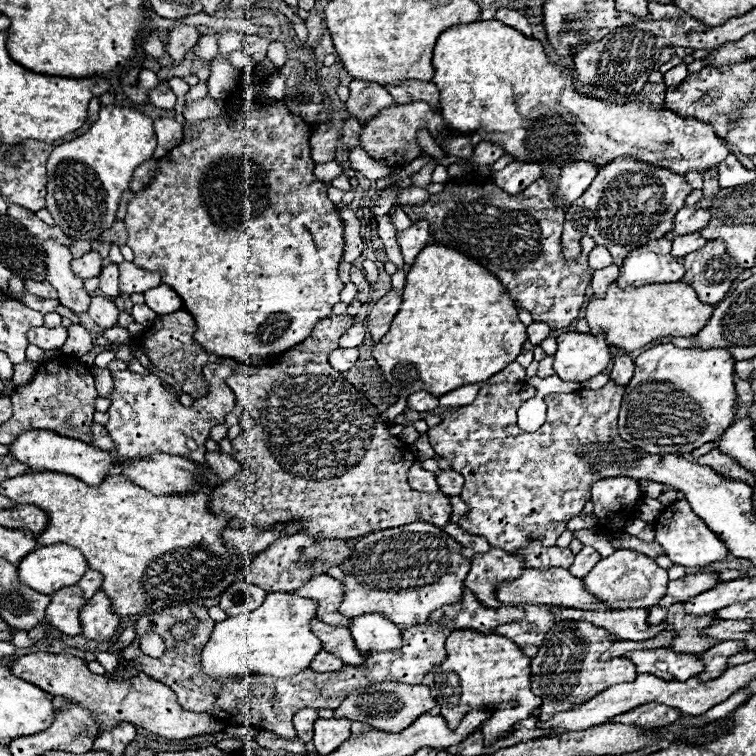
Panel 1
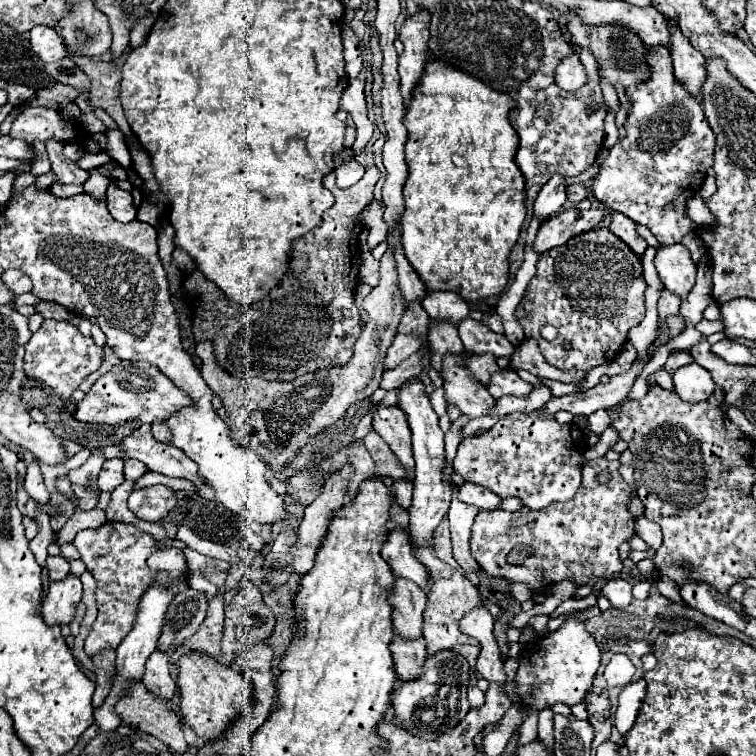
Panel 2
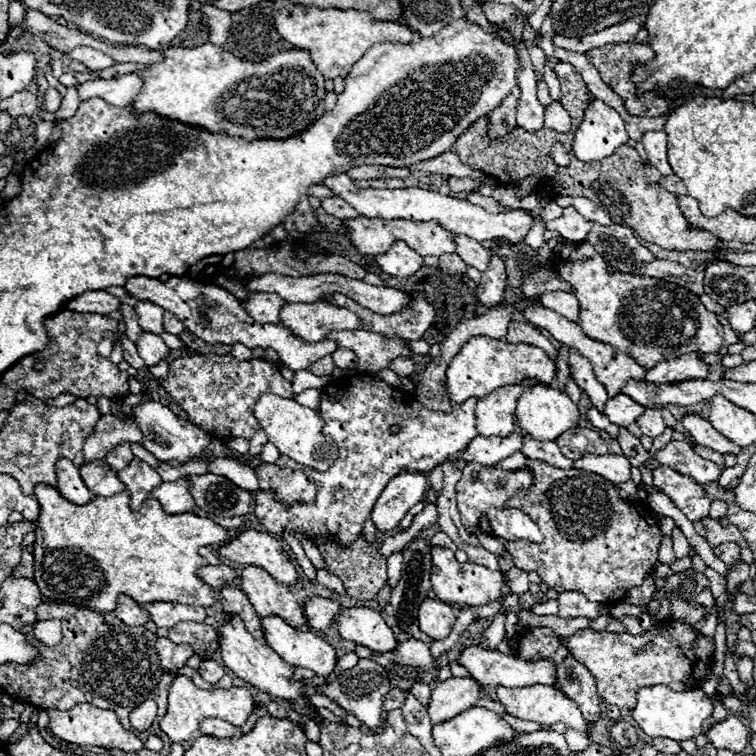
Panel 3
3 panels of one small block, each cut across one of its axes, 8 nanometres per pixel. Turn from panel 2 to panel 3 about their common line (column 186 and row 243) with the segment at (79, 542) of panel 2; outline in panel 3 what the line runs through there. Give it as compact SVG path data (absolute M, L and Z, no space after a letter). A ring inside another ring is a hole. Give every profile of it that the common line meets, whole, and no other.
M588 242L566 244L556 258L556 272L576 290L574 296L580 302L578 326L584 334L632 356L644 368L652 368L664 358L680 358L680 354L688 352L718 354L724 344L722 324L716 320L716 314L704 308L700 296L660 278L610 276L604 258Z

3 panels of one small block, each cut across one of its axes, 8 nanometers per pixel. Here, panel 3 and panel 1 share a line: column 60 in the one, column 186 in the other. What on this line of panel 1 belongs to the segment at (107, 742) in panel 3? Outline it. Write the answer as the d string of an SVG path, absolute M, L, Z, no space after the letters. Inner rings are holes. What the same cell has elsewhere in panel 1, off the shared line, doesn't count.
M38 652L38 654L26 654L18 658L16 662L10 664L10 670L26 680L34 682L40 690L62 696L72 700L74 704L86 708L92 718L98 722L100 732L112 730L122 722L128 722L132 726L140 726L160 738L166 740L186 740L194 736L204 736L204 734L218 734L226 728L226 724L210 714L196 714L184 710L176 702L176 694L172 692L170 686L164 686L158 680L152 680L146 674L138 674L130 680L118 682L106 676L92 674L86 668L86 662L78 656L72 654L48 654L48 652Z

